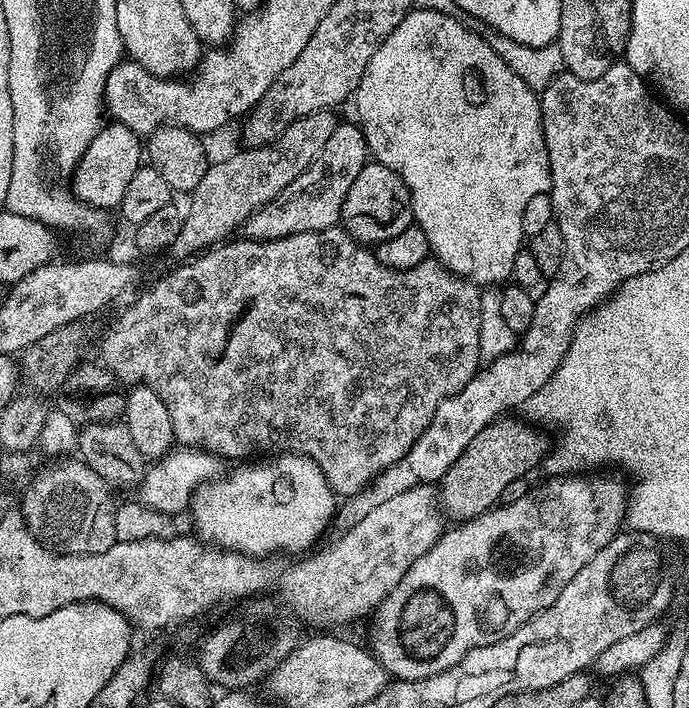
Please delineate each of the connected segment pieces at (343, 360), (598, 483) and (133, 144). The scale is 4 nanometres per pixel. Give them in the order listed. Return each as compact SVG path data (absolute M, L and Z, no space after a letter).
M340 226L306 234L290 234L277 240L239 239L223 242L199 253L195 258L181 263L184 265L174 269L169 276L162 277L157 284L150 285L109 326L100 344L99 359L104 367L116 375L121 385L144 384L164 399L177 445L211 452L225 461L236 460L232 462L256 458L261 454L309 456L320 467L333 492L344 498L353 496L367 488L374 477L403 458L424 433L434 410L438 410L446 398L458 394L458 390L462 390L466 382L470 382L480 371L482 357L478 330L484 318L481 285L454 274L435 258L423 260L410 270L390 270L378 262L371 247L359 244Z
M604 474L552 476L545 484L540 484L537 488L535 485L526 495L518 498L518 502L501 503L472 520L457 523L449 532L448 529L441 531L438 542L434 546L430 546L430 550L426 550L426 554L422 554L422 558L418 558L412 563L410 570L406 570L402 582L398 582L398 586L394 586L394 590L390 590L390 594L386 594L384 600L377 605L370 617L370 623L372 623L370 651L378 663L388 671L389 677L396 680L417 680L418 678L430 678L434 674L442 674L442 670L450 670L450 666L462 662L462 658L466 654L470 654L470 650L481 648L484 644L493 644L514 634L514 630L521 628L529 618L537 616L542 610L549 608L554 602L554 598L558 598L558 594L562 594L566 582L570 582L570 578L574 578L574 574L578 574L578 570L582 570L582 566L586 566L586 562L590 562L590 558L594 558L594 554L598 554L598 550L602 550L602 546L606 546L617 536L622 528L620 523L624 520L624 511L627 508L629 511L629 489L627 492L623 482L616 476L600 475Z
M108 122L101 127L94 142L86 146L86 154L82 154L70 184L76 199L81 200L83 204L101 210L116 210L122 202L122 194L126 194L126 186L130 186L130 178L134 178L134 174L141 167L141 137L129 130L125 124Z

